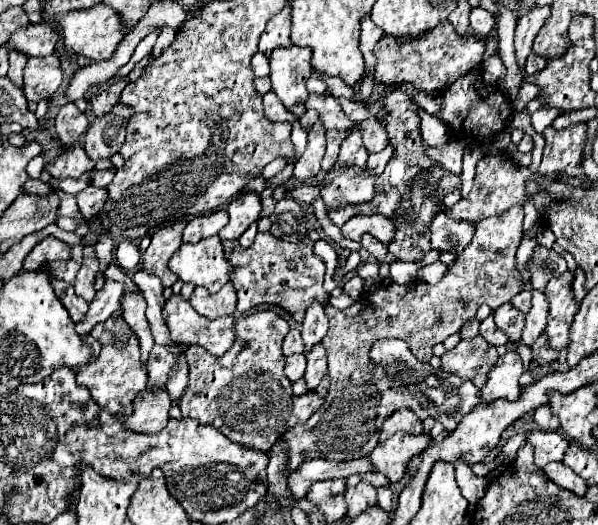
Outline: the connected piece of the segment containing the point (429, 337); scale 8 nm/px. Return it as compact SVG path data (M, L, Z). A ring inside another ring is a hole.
M511 207L503 217L483 219L477 223L471 243L457 255L441 283L427 285L411 281L405 285L379 287L375 293L363 293L349 309L339 311L327 305L329 331L325 335L325 349L329 359L331 387L325 403L307 423L287 431L279 441L287 445L287 473L295 471L305 461L349 461L361 459L379 443L379 429L387 413L387 387L389 377L375 367L367 353L379 339L403 339L419 361L433 357L433 345L457 333L463 323L475 317L477 307L487 303L491 309L511 301L523 289L515 271L515 251L521 243L523 207ZM371 371L373 375L363 375ZM385 393L385 395L383 395ZM381 399L381 401L379 401Z

